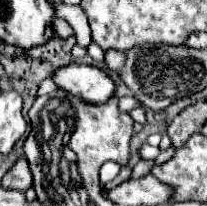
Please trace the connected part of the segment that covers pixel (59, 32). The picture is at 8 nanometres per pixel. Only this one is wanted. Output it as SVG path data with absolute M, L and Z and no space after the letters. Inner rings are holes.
M55 17L55 19L53 19L53 33L55 33L57 37L69 37L69 35L73 33L73 29L71 29L71 25L69 25L65 19Z

